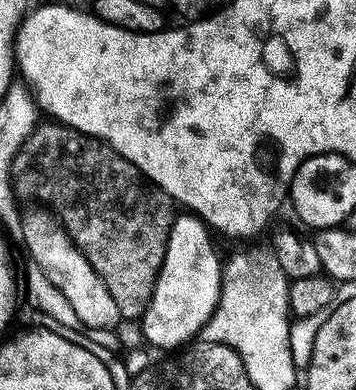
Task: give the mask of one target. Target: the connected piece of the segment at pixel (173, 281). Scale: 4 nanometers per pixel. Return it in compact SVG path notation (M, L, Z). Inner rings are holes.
M191 213L180 214L172 220L166 257L156 278L154 293L138 323L144 330L147 346L168 351L164 353L172 353L191 344L203 332L220 300L224 276L222 255L216 252L216 243L212 240L214 235L208 224Z

